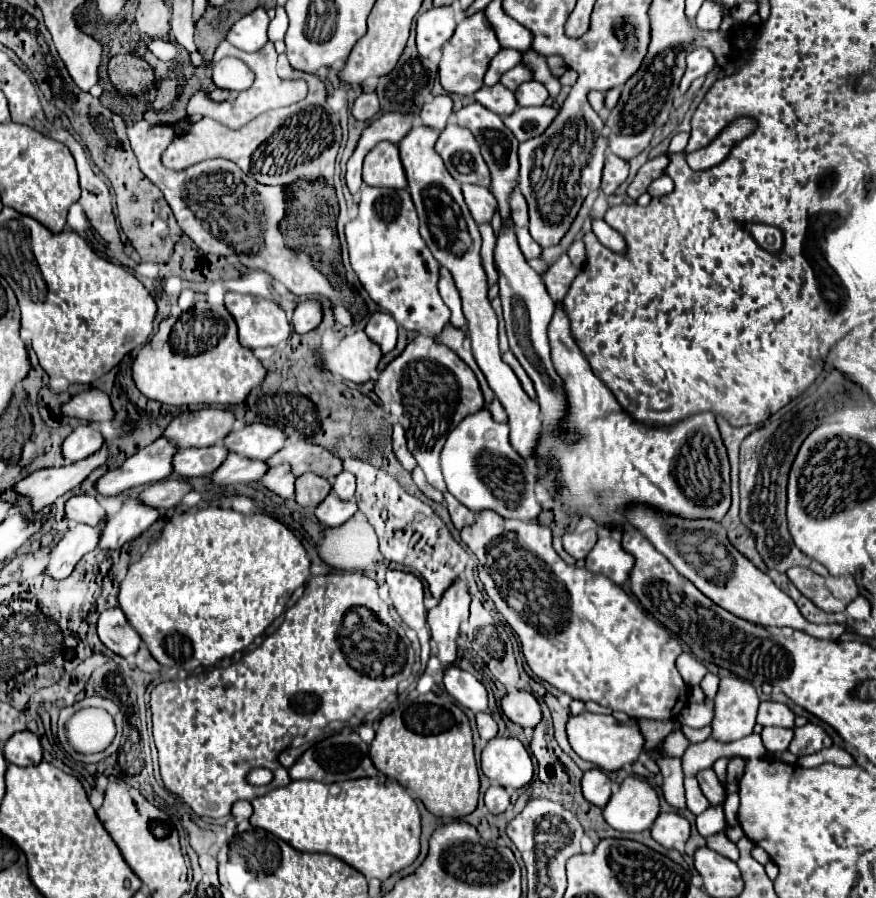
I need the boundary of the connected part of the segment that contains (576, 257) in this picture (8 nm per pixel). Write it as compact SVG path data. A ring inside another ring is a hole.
M581 239L573 241L573 245L569 247L567 255L569 255L569 259L573 261L573 265L581 267L581 265L583 265L583 261L585 261L585 247L583 247L583 241L581 241Z

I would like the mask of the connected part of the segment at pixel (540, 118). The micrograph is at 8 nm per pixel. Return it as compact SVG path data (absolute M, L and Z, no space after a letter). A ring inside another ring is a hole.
M519 107L513 115L505 117L503 123L511 129L511 133L517 137L517 141L527 141L537 135L541 135L551 121L557 117L557 109L535 109L535 107Z

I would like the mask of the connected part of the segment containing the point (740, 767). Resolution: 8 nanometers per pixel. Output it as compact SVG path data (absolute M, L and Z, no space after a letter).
M731 759L729 765L727 765L725 781L727 781L727 783L735 783L735 781L739 781L739 777L743 775L743 771L745 771L745 761L743 761L743 759Z

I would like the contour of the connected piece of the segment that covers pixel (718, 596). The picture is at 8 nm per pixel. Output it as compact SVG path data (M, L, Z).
M643 505L627 509L623 515L635 529L645 533L653 547L657 547L683 577L729 613L761 627L791 627L813 637L817 631L819 639L837 639L845 631L843 625L813 625L805 621L795 603L727 541L725 529L717 521L681 521L671 515L659 515Z

